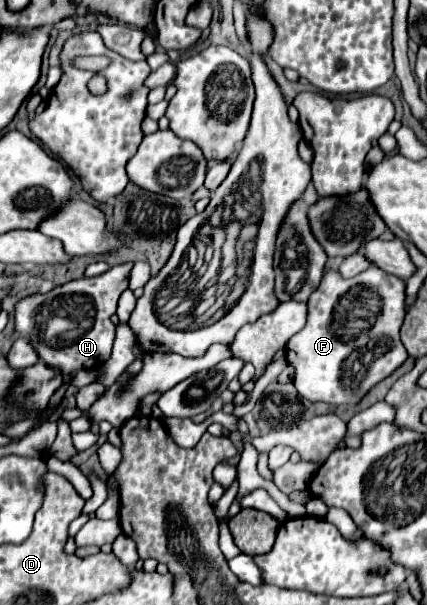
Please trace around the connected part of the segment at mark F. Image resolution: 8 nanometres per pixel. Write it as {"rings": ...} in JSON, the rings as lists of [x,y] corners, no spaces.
{"rings":[[[371,265],[353,279],[341,279],[333,269],[323,275],[307,303],[307,325],[287,343],[287,361],[295,367],[299,397],[333,405],[359,403],[373,385],[407,359],[399,339],[405,317],[405,283],[399,277]]]}

